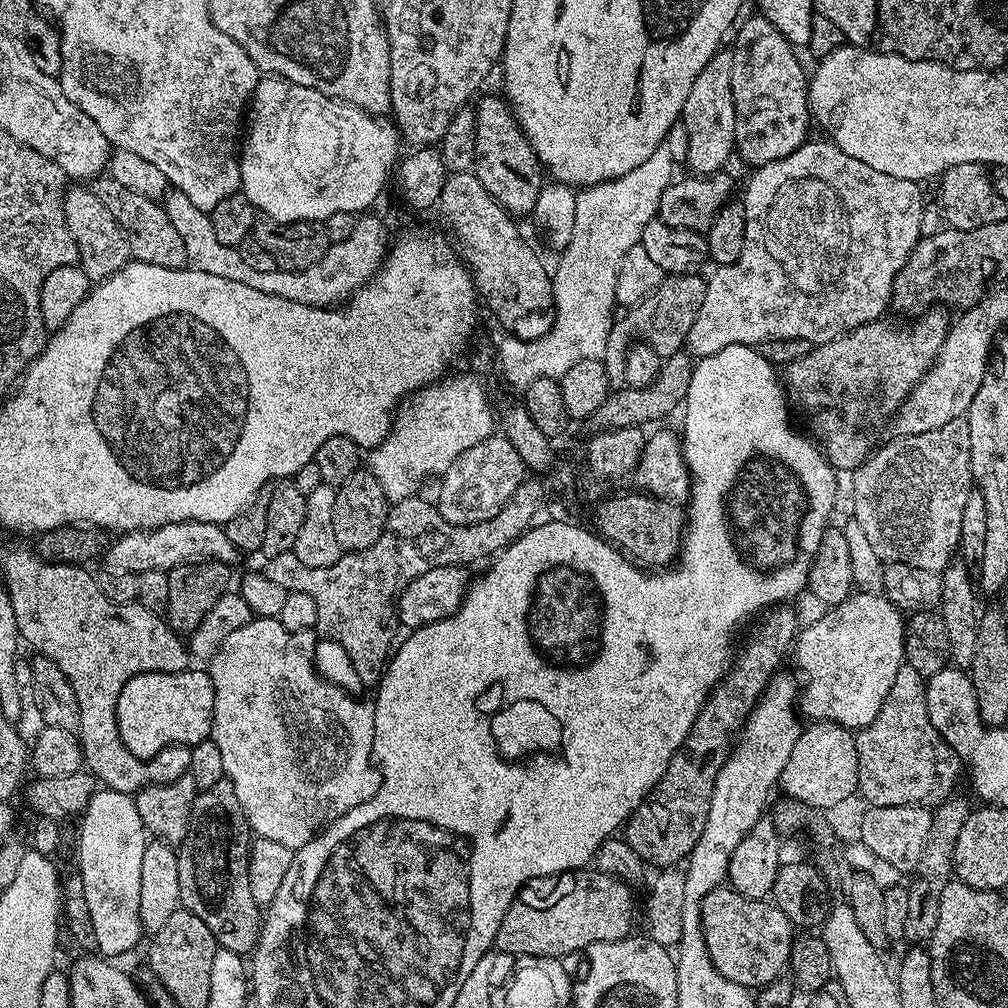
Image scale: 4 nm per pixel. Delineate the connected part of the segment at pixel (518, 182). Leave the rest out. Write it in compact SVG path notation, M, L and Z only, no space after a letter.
M501 95L484 97L474 109L476 130L473 174L508 214L531 215L536 209L544 176L539 160L516 120L515 111Z

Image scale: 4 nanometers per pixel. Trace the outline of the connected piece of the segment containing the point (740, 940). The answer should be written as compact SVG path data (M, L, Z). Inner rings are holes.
M731 886L710 890L701 902L706 950L719 974L749 990L763 990L785 975L792 958L794 925L771 899L744 897Z

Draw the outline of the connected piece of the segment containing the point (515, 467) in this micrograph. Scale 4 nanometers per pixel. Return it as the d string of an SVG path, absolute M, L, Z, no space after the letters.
M503 434L490 435L482 442L478 442L478 446L470 446L470 450L466 450L466 454L462 454L456 459L450 466L450 470L445 472L439 481L441 484L438 507L442 518L446 518L446 522L451 524L486 522L490 518L494 518L494 514L498 514L509 504L512 495L516 493L518 486L523 484L525 479L526 469L518 450L514 450L514 446Z

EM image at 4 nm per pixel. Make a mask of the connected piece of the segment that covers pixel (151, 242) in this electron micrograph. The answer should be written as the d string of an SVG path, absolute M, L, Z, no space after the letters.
M108 174L93 179L90 190L113 214L114 221L118 222L125 238L128 239L128 251L135 259L150 266L167 268L182 268L188 264L186 245L182 243L178 230L174 230L163 203L142 198L142 194L134 194L134 190L126 190L126 186L118 186L118 182L114 182Z

